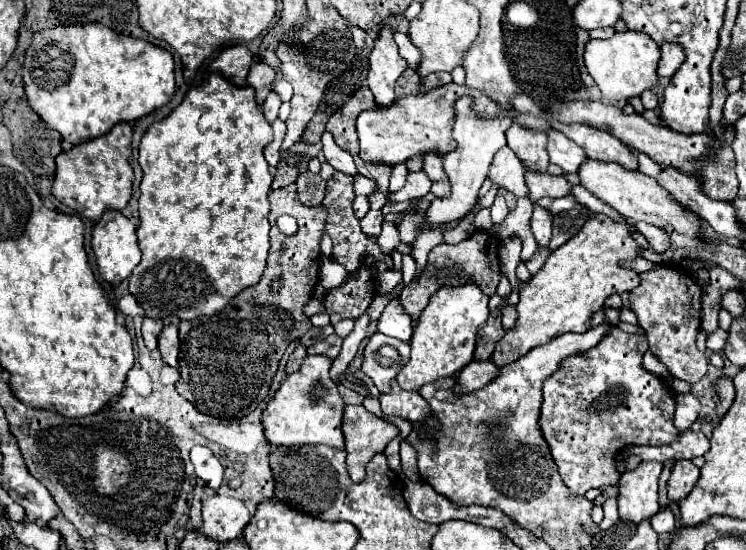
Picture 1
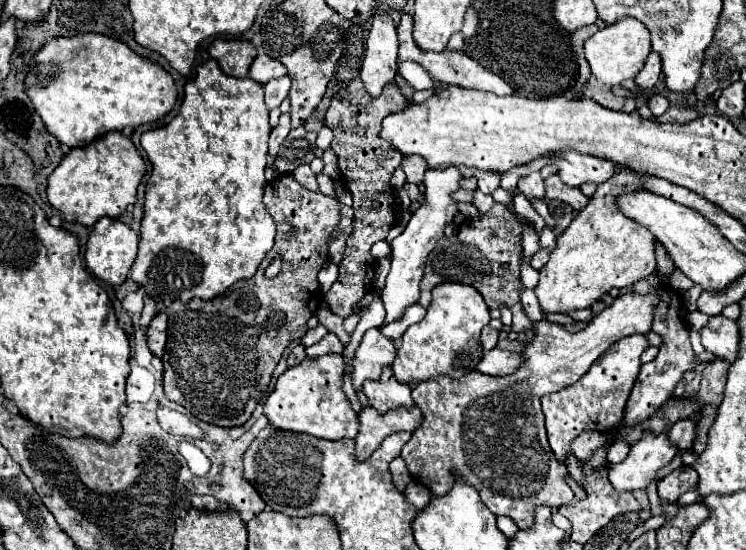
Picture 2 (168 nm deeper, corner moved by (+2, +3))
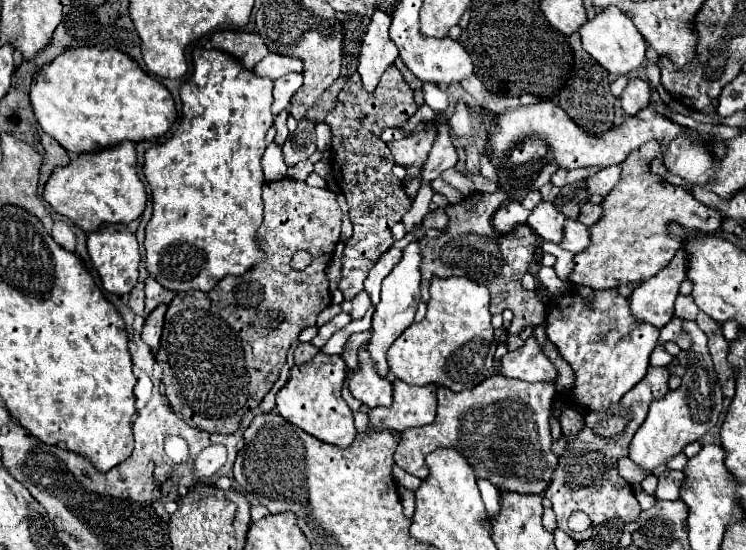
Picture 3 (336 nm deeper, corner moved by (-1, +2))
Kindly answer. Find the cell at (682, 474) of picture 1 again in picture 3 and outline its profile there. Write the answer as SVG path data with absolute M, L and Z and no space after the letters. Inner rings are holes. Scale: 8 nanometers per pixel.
M664 471L658 477L658 487L656 487L656 497L658 499L678 499L680 497L680 487L682 487L682 471Z

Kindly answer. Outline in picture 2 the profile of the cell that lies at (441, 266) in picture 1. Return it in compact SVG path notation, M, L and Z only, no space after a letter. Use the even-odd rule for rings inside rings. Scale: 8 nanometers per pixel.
M497 204L489 214L481 214L479 218L465 220L457 234L443 236L435 250L427 256L431 258L425 266L425 274L421 280L421 298L419 304L423 308L431 302L431 290L443 282L461 282L477 288L489 308L499 308L501 304L509 306L513 312L511 330L523 332L531 326L531 320L523 312L519 302L519 254L521 254L521 224L515 216L503 206Z

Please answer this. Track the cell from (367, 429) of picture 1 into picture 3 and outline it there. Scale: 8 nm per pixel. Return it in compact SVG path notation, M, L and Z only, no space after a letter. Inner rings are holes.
M394 381L394 401L390 407L370 409L370 423L378 431L388 427L404 431L408 427L420 427L434 421L436 415L436 385L408 385Z

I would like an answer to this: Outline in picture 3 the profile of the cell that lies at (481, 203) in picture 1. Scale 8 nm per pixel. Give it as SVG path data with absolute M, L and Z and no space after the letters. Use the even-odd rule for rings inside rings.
M612 165L612 167L606 167L602 171L598 171L596 175L592 175L588 179L588 193L590 195L608 195L616 183L620 181L620 167L618 165Z

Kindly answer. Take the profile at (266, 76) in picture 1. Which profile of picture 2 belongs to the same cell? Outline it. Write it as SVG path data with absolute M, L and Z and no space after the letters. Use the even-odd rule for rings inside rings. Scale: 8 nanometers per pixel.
M263 54L263 56L257 56L249 68L249 78L253 78L255 82L259 84L267 84L269 80L273 78L283 78L287 76L287 68L279 62L279 60L273 60L271 56Z

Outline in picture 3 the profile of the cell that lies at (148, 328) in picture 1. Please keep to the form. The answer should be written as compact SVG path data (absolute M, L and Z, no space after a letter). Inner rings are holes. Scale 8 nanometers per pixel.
M154 277L146 279L146 315L156 309L160 303L170 303L176 297L176 291L164 289Z

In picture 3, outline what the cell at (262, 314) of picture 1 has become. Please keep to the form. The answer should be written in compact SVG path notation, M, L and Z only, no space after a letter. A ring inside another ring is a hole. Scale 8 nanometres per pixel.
M280 179L280 181L270 181L264 185L264 191L262 191L262 201L264 201L264 221L256 233L256 239L260 241L260 249L264 253L264 261L254 265L252 269L248 269L244 275L230 275L230 277L224 277L220 279L220 283L214 285L212 291L208 293L202 293L202 291L188 291L188 293L178 293L174 297L174 301L168 305L168 311L166 311L166 321L164 321L164 333L162 333L162 341L160 341L160 349L158 349L158 355L156 355L156 361L160 363L162 367L162 385L166 389L166 395L170 399L170 405L176 413L180 413L184 417L186 423L190 425L196 425L198 429L202 431L208 431L208 433L234 433L238 427L240 427L240 421L242 417L252 411L254 407L260 405L260 401L264 399L264 395L272 389L272 385L276 383L278 375L280 375L280 369L284 367L286 363L286 353L290 349L290 345L298 339L298 335L302 333L302 329L310 327L310 325L316 325L316 317L322 309L326 309L330 303L332 303L332 297L330 297L330 291L328 291L328 277L326 277L326 267L334 255L334 247L338 243L338 237L340 237L340 207L336 203L336 195L330 191L330 189L316 189L316 187L310 187L302 181L294 181L294 179ZM296 249L306 249L310 255L312 255L312 263L304 269L304 271L294 271L290 267L290 259L292 259L292 253Z

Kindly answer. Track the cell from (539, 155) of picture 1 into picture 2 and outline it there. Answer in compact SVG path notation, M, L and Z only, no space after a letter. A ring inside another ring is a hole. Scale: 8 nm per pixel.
M539 172L529 174L529 176L523 176L523 178L519 180L519 186L517 186L517 188L519 188L519 192L525 194L527 198L533 198L533 196L537 196L537 198L545 198L543 178L541 178Z

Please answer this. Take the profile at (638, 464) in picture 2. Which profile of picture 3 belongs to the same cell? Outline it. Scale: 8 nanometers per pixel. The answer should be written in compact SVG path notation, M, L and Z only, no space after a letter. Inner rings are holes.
M684 321L682 329L684 333L690 335L690 343L692 343L686 357L686 373L682 375L682 385L676 391L668 391L662 399L650 405L650 413L646 421L640 425L638 433L630 443L630 459L648 471L652 471L654 467L666 463L666 459L680 453L684 445L698 441L704 433L708 433L718 423L718 417L722 413L724 395L708 353L708 337L698 329L694 321Z

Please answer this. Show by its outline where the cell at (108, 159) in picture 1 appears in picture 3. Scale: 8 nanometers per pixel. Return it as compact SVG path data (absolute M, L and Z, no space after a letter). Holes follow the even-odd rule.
M120 143L96 153L82 153L66 167L56 167L46 183L44 199L50 207L68 217L84 233L94 233L104 225L130 223L144 213L146 191L136 173L134 143Z

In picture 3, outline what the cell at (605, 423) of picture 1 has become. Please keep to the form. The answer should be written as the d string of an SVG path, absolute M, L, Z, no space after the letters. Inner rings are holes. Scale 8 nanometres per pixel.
M616 289L594 291L592 301L586 301L576 291L566 291L546 305L546 337L550 343L556 345L556 349L570 363L576 375L574 389L570 391L568 401L586 409L606 411L612 403L618 403L624 393L630 391L646 375L648 357L658 343L658 335L660 331L656 327L648 323L638 323L634 319L634 315L630 313L628 299L622 297Z

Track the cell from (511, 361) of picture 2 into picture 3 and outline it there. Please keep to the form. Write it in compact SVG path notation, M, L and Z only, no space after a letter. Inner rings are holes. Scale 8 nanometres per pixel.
M534 337L526 339L522 349L504 355L500 373L506 375L506 377L528 381L528 383L556 381L556 377L558 377L556 367L542 353L542 349L540 349L540 345L536 343Z

